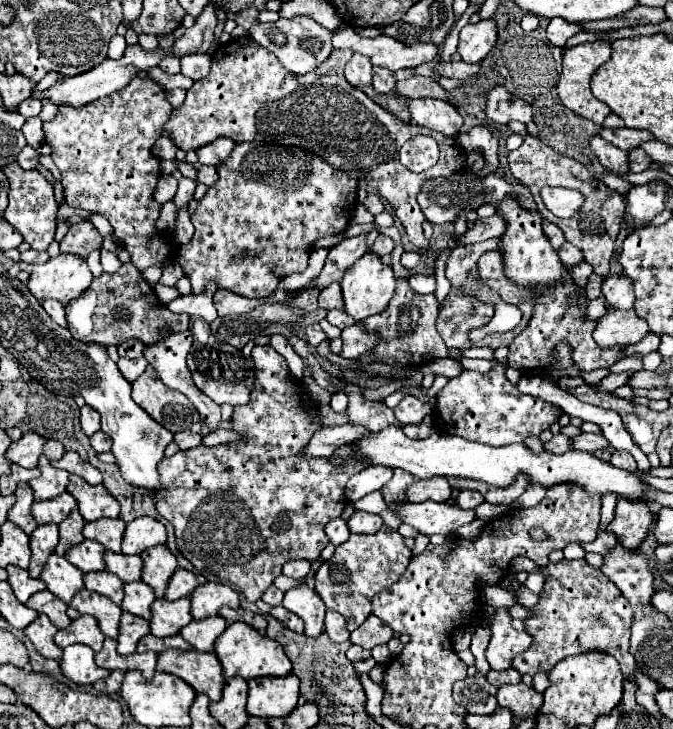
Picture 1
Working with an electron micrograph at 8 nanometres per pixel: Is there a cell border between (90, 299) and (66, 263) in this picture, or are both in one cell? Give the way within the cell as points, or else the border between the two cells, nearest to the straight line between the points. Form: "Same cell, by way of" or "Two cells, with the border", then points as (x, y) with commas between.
Two cells, with the border (64, 305), (69, 304), (69, 302), (83, 294), (85, 290), (88, 290), (94, 278)

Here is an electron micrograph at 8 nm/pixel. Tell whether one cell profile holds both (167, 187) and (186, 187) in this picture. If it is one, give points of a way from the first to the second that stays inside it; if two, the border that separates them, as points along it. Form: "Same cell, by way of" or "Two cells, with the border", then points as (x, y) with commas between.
Two cells, with the border (172, 200), (175, 197), (175, 194), (178, 190), (178, 181)

